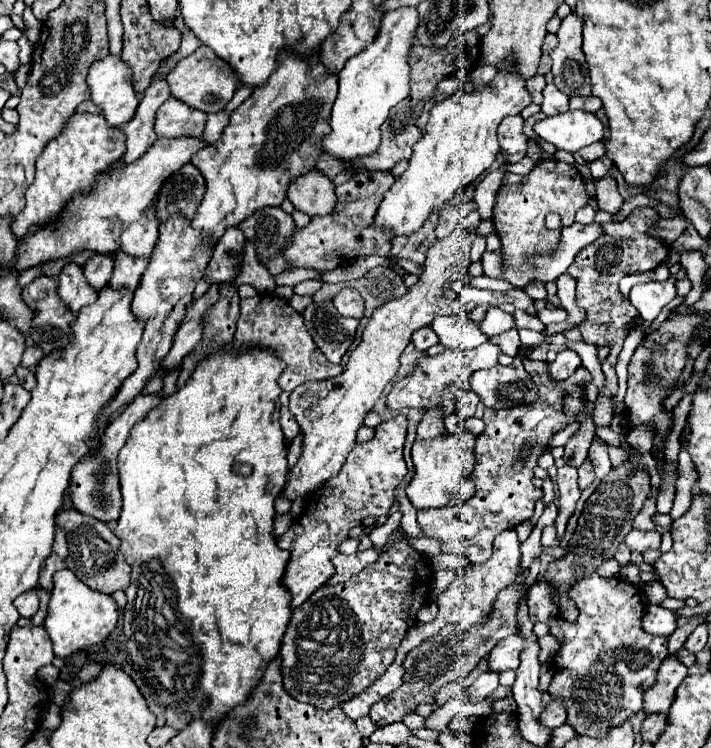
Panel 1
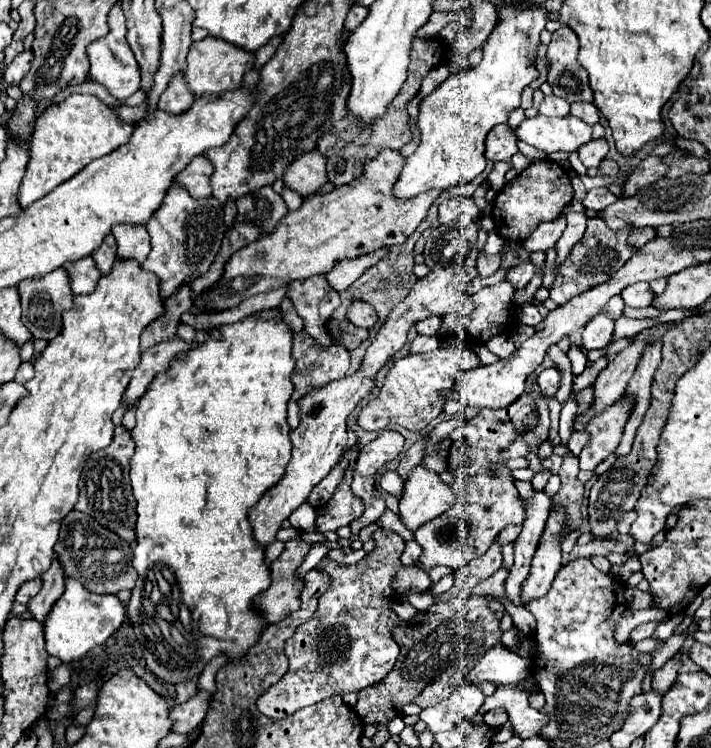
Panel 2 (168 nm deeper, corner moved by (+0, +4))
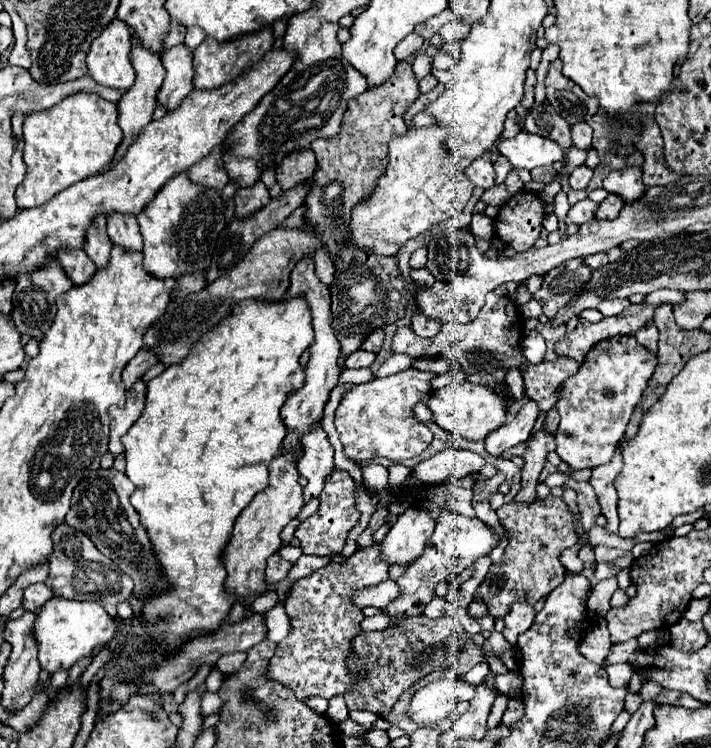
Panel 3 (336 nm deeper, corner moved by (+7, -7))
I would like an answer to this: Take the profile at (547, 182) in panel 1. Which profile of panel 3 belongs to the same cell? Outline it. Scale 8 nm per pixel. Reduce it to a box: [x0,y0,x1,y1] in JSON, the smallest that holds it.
[495,190,545,252]

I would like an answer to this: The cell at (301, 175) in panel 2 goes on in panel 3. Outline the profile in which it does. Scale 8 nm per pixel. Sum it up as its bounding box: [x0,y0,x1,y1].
[277,148,317,190]

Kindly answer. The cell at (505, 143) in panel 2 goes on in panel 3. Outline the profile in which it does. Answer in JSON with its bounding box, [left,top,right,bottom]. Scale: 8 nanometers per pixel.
[465,154,495,190]

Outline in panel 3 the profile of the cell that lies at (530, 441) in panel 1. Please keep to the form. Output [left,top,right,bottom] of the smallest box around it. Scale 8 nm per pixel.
[381,510,499,626]

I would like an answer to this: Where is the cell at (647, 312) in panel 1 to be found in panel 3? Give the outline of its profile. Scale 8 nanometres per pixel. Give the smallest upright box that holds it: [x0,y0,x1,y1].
[597,298,631,316]

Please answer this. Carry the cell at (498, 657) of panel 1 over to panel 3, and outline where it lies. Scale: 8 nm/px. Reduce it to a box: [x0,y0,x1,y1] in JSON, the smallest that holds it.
[407,680,475,728]

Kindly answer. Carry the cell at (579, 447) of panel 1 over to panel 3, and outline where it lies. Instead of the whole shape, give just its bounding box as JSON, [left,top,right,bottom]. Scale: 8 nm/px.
[473,497,579,620]

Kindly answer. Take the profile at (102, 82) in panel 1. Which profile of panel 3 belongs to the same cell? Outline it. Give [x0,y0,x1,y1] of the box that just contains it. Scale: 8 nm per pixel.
[87,20,135,88]

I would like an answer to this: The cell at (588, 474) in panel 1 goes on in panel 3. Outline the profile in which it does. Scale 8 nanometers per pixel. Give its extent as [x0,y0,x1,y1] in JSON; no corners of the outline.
[555,334,657,470]

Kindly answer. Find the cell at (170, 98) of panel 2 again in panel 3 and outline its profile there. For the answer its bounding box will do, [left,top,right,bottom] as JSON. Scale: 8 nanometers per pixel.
[157,44,193,110]

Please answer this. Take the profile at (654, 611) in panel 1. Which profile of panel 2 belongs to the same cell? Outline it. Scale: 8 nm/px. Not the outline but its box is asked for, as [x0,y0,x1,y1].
[630,621,658,641]

